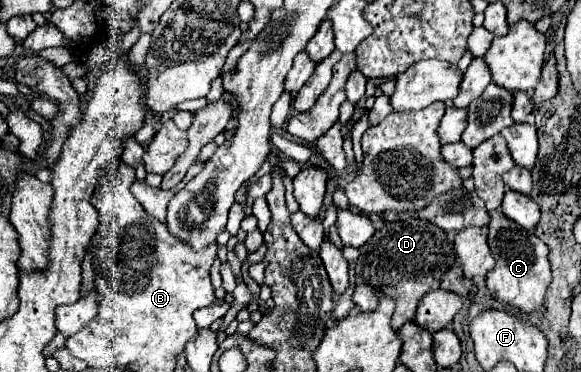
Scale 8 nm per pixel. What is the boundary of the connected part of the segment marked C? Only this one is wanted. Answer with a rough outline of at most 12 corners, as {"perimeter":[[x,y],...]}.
{"perimeter":[[490,212],[490,294],[524,312],[552,282],[548,246]]}

